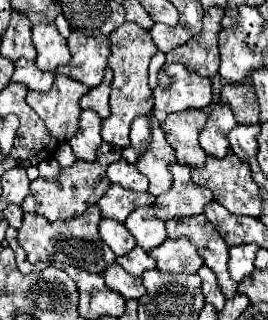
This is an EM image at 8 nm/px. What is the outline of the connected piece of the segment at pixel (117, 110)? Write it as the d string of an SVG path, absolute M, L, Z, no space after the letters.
M125 23L117 31L111 33L111 57L109 67L113 69L111 83L111 117L103 121L101 135L109 145L117 145L121 149L129 147L129 127L133 117L145 115L153 109L153 93L147 87L147 67L151 55L157 51L147 29L137 27L137 23Z

